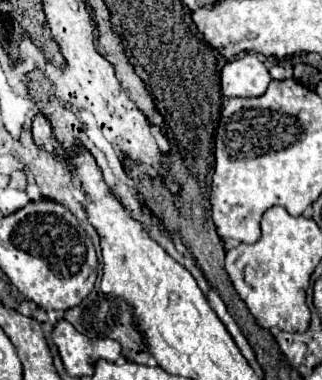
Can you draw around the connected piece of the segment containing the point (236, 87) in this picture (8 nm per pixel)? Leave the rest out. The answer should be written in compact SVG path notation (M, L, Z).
M256 53L226 63L220 75L224 97L260 97L270 81L272 77Z

